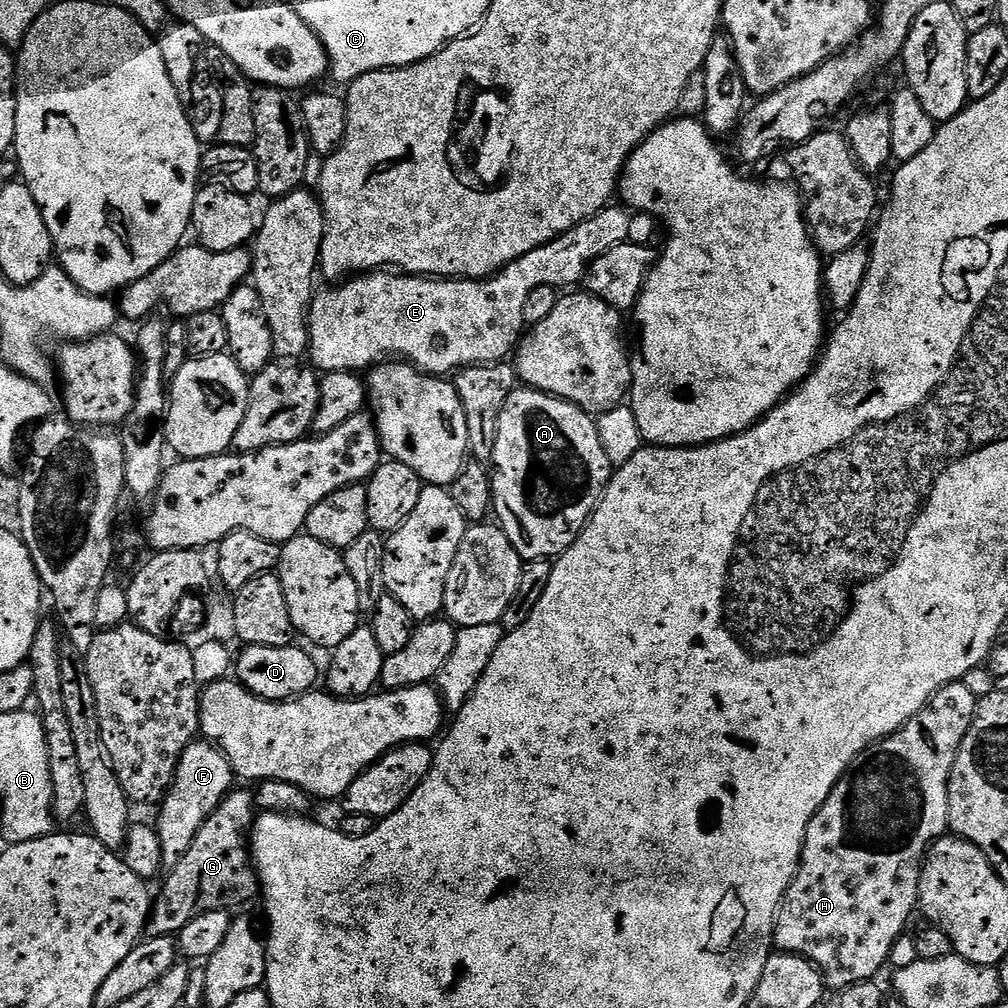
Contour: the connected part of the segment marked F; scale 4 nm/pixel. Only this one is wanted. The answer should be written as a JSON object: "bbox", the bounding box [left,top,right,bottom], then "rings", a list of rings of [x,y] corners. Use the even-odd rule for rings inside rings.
{"bbox":[154,742,234,870],"rings":[[[193,742],[186,746],[178,762],[171,789],[165,794],[162,807],[159,809],[160,817],[154,820],[156,833],[162,842],[165,869],[171,870],[178,866],[186,850],[190,850],[198,830],[207,822],[210,814],[214,814],[214,810],[224,801],[224,797],[233,791],[232,780],[234,781],[234,773],[230,762],[216,745]]]}

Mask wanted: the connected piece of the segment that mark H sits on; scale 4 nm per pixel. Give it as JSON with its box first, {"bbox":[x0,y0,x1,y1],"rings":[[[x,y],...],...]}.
{"bbox":[774,682,977,990],"rings":[[[968,682],[947,684],[945,688],[938,689],[932,695],[928,707],[920,711],[914,719],[906,721],[897,732],[878,741],[877,744],[871,744],[866,751],[858,754],[858,758],[854,758],[854,762],[846,770],[846,774],[834,786],[830,798],[826,798],[826,802],[818,810],[818,814],[814,814],[814,818],[806,830],[806,842],[800,855],[800,865],[796,871],[796,877],[793,878],[791,886],[786,890],[784,901],[780,903],[780,909],[776,911],[774,944],[781,952],[789,952],[810,961],[824,975],[825,985],[829,989],[843,990],[863,980],[879,977],[879,972],[886,968],[889,963],[896,940],[905,935],[907,928],[904,927],[907,926],[912,911],[915,913],[920,903],[920,870],[928,855],[928,850],[949,831],[948,779],[962,742],[976,717],[977,703],[977,693],[972,693],[972,688]]]}

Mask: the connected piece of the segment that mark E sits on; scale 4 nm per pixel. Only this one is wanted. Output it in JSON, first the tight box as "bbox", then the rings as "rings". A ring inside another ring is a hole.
{"bbox":[308,207,629,378],"rings":[[[616,207],[605,208],[603,212],[589,220],[583,220],[569,232],[554,238],[549,244],[538,246],[538,250],[530,250],[530,254],[522,254],[522,258],[506,265],[502,271],[487,280],[453,280],[405,274],[399,270],[373,270],[353,275],[339,286],[328,286],[325,292],[317,291],[312,297],[312,307],[308,309],[311,363],[321,373],[360,374],[393,358],[403,358],[423,372],[444,378],[459,369],[469,368],[471,364],[498,364],[507,361],[525,335],[526,301],[530,299],[532,291],[538,290],[538,286],[568,290],[579,285],[584,279],[584,271],[592,265],[594,258],[602,258],[606,250],[629,239],[629,213],[623,207]]]}

